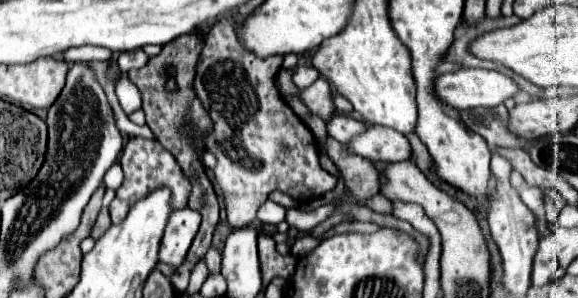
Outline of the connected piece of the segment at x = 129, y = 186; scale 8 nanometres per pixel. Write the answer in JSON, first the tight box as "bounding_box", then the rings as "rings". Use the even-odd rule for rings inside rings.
{"bounding_box":[110,138,190,224],"rings":[[[130,138],[128,144],[124,146],[124,150],[122,150],[120,166],[124,170],[124,182],[116,190],[116,198],[110,204],[112,224],[120,224],[126,218],[132,204],[136,204],[140,198],[144,198],[144,194],[150,194],[152,190],[158,190],[160,186],[168,186],[172,190],[172,210],[186,208],[188,194],[190,194],[188,176],[180,170],[180,164],[176,162],[176,158],[168,150],[164,150],[164,146],[160,146],[158,140]]]}

